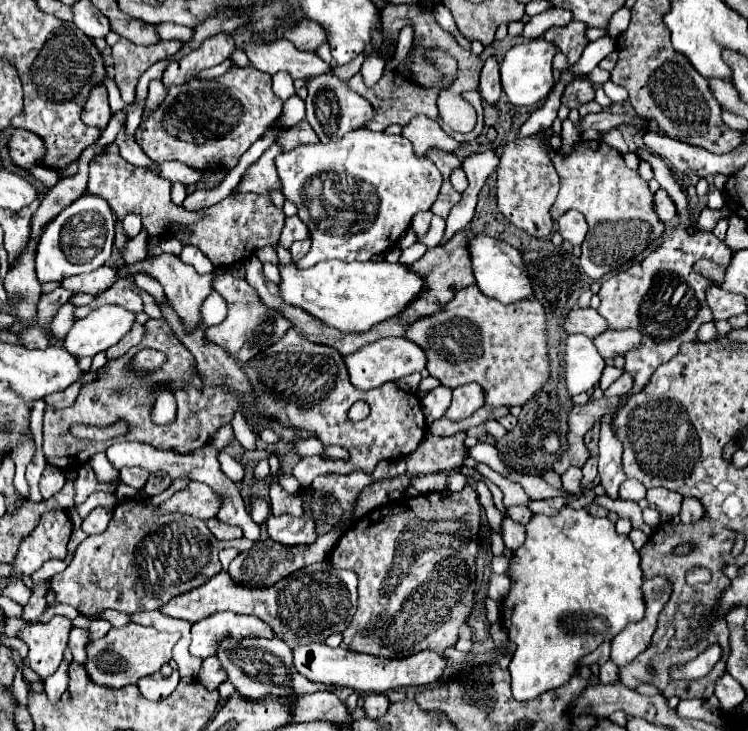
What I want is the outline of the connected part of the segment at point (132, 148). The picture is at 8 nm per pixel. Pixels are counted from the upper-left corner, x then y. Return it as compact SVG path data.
M124 130L116 136L116 140L114 140L114 142L118 144L120 154L122 154L122 158L124 158L124 160L128 160L130 164L142 166L142 168L150 168L156 176L160 174L160 166L152 164L152 160L150 160L150 158L140 150L140 146L134 142L134 138L126 138L126 140L124 140Z

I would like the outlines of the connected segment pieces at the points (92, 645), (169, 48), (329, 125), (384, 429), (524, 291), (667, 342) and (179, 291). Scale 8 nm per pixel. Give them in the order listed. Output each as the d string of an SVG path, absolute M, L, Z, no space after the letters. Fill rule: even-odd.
M126 624L124 628L112 628L104 638L92 640L86 644L86 662L84 668L90 674L90 680L110 688L122 688L136 684L142 676L150 676L160 670L172 658L172 648L178 642L180 634L162 634L154 628L140 624Z
M120 38L118 44L112 46L112 58L116 66L116 84L120 88L122 100L130 104L134 100L134 88L138 78L158 60L172 56L182 46L180 40L160 40L152 46L136 46L126 38Z
M330 72L316 76L310 82L306 96L306 120L310 120L310 126L320 136L320 142L330 142L334 138L340 140L342 136L346 136L346 132L354 132L354 128L364 128L370 116L374 116L374 108L370 108L368 100L352 92L346 82L338 80Z
M290 328L278 344L272 344L268 352L260 352L250 364L244 364L244 372L248 374L258 408L266 408L262 420L272 420L284 428L314 432L324 446L342 446L350 454L348 460L317 455L302 458L292 470L300 490L308 490L312 480L324 472L350 474L364 470L372 474L382 460L406 458L418 448L426 434L426 418L418 396L404 392L396 382L386 382L366 392L354 388L342 354L334 352L334 348L326 348L326 344L310 344L310 340L298 336L294 328ZM356 400L370 404L366 420L348 420L348 410Z
M478 234L470 240L470 258L472 258L472 268L476 276L478 288L490 296L500 300L502 304L514 304L516 300L528 300L534 296L532 280L528 276L528 268L522 260L522 252L512 248L510 244Z
M638 148L636 150L640 160L646 160L652 170L654 170L654 180L670 194L674 200L678 212L680 212L680 224L676 230L670 234L670 238L664 238L662 246L656 252L650 252L644 260L630 264L628 268L620 270L618 274L610 276L608 280L602 282L602 288L598 292L600 296L600 308L598 312L608 320L608 326L612 330L626 330L626 328L636 328L642 334L642 342L638 348L630 350L624 358L624 370L634 376L634 388L630 394L642 390L652 372L674 358L680 350L682 342L692 342L696 338L696 330L704 322L712 322L712 312L704 300L706 288L712 286L712 282L692 270L692 264L700 258L710 258L716 264L730 264L732 250L724 246L712 232L700 232L700 234L690 234L692 232L692 222L688 222L688 200L680 186L676 184L670 166L660 158L654 156L648 148Z
M164 252L164 254L158 254L158 256L148 256L148 258L144 258L144 260L136 262L136 264L126 264L126 266L118 268L118 278L134 276L134 274L138 274L138 272L146 272L146 274L154 276L154 278L162 284L162 288L164 288L164 292L166 292L166 296L168 296L172 308L178 312L178 316L180 316L182 322L184 322L186 332L190 332L190 330L194 330L196 326L202 324L200 306L202 306L202 302L208 298L208 294L214 290L214 288L212 288L214 274L198 274L198 272L194 270L194 266L182 262L180 256L170 254L170 252Z

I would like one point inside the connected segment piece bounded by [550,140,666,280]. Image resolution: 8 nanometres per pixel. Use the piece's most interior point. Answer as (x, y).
(619, 208)

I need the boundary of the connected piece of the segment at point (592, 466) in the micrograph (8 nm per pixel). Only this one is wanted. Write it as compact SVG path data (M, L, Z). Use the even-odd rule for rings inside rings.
M590 456L586 466L582 468L584 470L584 478L582 478L582 490L588 490L588 486L594 482L594 478L598 476L598 458L596 456Z

